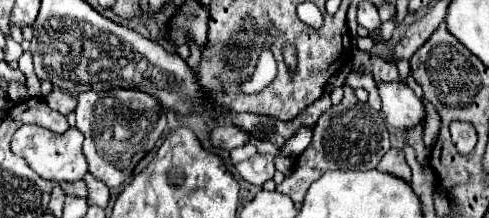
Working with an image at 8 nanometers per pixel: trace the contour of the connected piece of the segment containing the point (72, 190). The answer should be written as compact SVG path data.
M84 180L70 182L70 184L60 184L60 186L64 188L66 194L74 194L74 196L82 196L82 198L88 196L88 188L86 188L86 182Z

